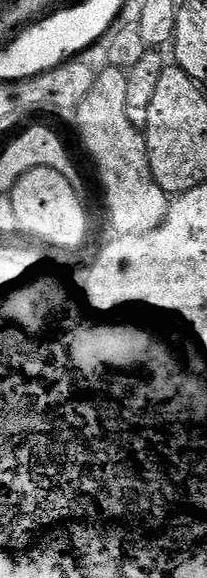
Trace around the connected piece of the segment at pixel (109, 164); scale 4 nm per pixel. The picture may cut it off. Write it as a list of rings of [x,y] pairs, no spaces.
[[[102,68],[89,96],[75,112],[83,143],[99,166],[103,191],[107,194],[107,211],[119,235],[144,235],[163,223],[169,206],[167,192],[157,185],[147,156],[144,132],[129,121],[125,112],[127,74],[119,68]]]

